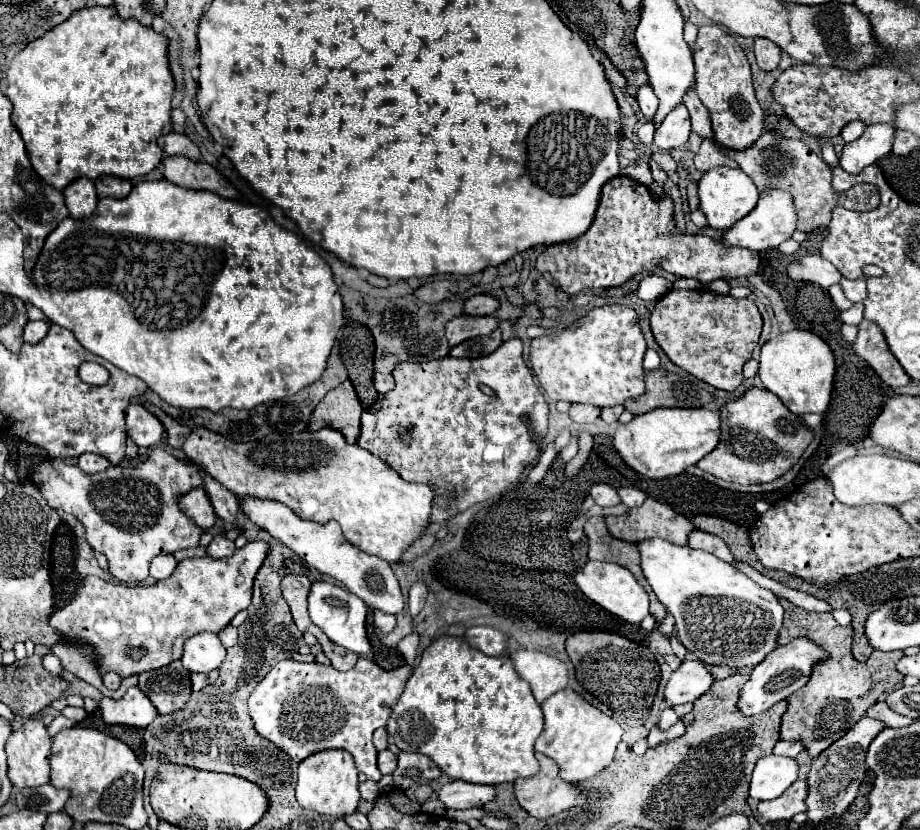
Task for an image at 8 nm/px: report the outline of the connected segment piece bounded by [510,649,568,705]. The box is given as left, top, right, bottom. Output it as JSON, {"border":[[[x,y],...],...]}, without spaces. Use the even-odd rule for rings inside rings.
{"border":[[[522,649],[510,653],[510,657],[516,665],[518,675],[530,683],[532,693],[540,705],[556,691],[562,691],[568,683],[566,665],[552,655]]]}

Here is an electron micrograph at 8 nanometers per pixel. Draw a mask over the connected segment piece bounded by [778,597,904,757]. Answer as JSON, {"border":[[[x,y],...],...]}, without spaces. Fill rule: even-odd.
{"border":[[[778,597],[778,599],[780,599],[780,605],[784,607],[784,625],[780,629],[778,645],[784,645],[786,641],[792,641],[792,639],[798,639],[798,637],[810,637],[814,643],[820,643],[820,647],[824,647],[824,651],[828,651],[828,659],[824,659],[822,663],[816,663],[816,667],[812,669],[810,681],[788,699],[788,709],[782,715],[782,731],[780,731],[782,739],[798,739],[798,741],[802,741],[804,747],[808,749],[808,753],[812,757],[816,757],[830,743],[840,739],[852,725],[856,725],[860,721],[860,717],[866,713],[866,709],[872,707],[884,691],[892,691],[896,685],[902,683],[904,675],[896,669],[896,663],[900,661],[900,657],[904,653],[902,651],[892,651],[892,653],[872,651],[868,661],[858,663],[858,661],[852,659],[852,653],[850,653],[852,627],[840,627],[832,619],[832,613],[808,613],[804,609],[796,607],[794,603],[790,603],[784,597]]]}

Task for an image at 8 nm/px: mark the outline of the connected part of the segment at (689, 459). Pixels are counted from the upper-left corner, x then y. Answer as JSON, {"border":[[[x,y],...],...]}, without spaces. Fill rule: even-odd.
{"border":[[[654,409],[636,415],[630,423],[618,425],[614,433],[614,447],[620,457],[640,475],[648,479],[674,477],[696,465],[704,455],[720,443],[720,413],[700,409]]]}

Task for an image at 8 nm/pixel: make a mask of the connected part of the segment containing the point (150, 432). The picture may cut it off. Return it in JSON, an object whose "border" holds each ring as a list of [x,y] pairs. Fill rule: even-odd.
{"border":[[[132,403],[126,409],[126,431],[138,447],[152,447],[162,439],[164,427],[142,405]]]}

